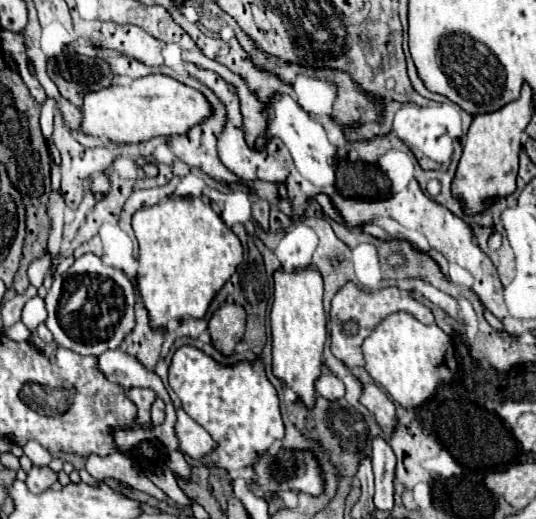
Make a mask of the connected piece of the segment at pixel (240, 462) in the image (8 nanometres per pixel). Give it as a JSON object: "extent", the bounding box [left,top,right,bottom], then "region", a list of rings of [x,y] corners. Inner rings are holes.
{"extent":[170,345,284,473],"region":[[[184,345],[172,357],[170,387],[180,397],[182,409],[218,443],[214,451],[218,455],[216,465],[228,473],[252,465],[256,453],[264,453],[274,441],[284,437],[280,401],[260,363],[222,367],[200,349]]]}

